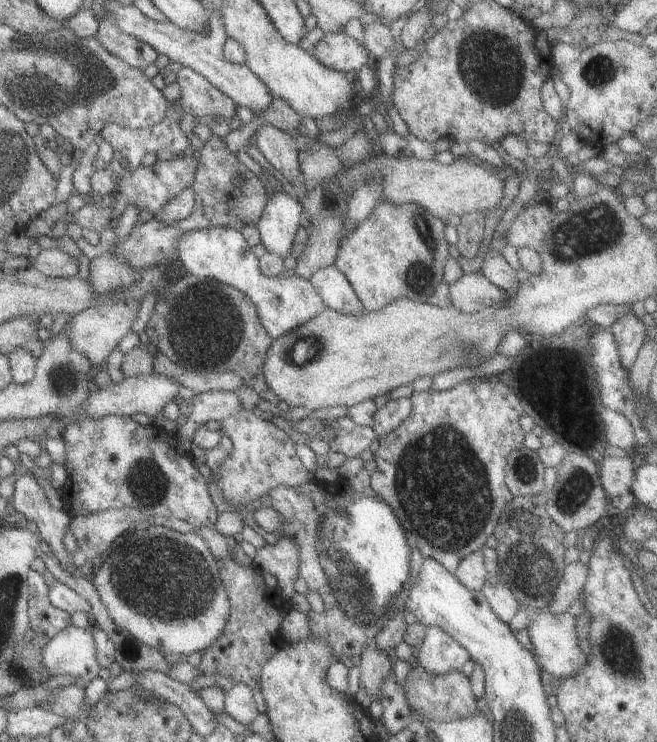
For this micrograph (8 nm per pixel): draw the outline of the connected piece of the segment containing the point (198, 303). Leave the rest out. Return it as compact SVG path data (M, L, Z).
M187 272L159 295L145 333L159 352L183 369L204 373L231 370L242 379L243 386L254 388L259 393L267 389L262 368L273 338L264 330L255 304L246 294L230 285Z

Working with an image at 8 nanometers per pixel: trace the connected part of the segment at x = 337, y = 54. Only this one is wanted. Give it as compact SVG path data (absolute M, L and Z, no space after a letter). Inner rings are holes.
M345 32L324 33L314 45L314 56L322 66L343 73L359 71L371 57L364 45Z

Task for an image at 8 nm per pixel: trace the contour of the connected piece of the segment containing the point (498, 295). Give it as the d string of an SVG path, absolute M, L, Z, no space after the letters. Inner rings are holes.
M481 271L463 274L456 282L448 284L448 294L452 305L465 313L478 312L488 306L502 306L510 297L494 286Z

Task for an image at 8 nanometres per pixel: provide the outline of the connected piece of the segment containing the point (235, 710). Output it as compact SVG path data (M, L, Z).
M244 683L235 684L225 692L224 713L243 725L249 725L261 715L256 708L252 689Z

